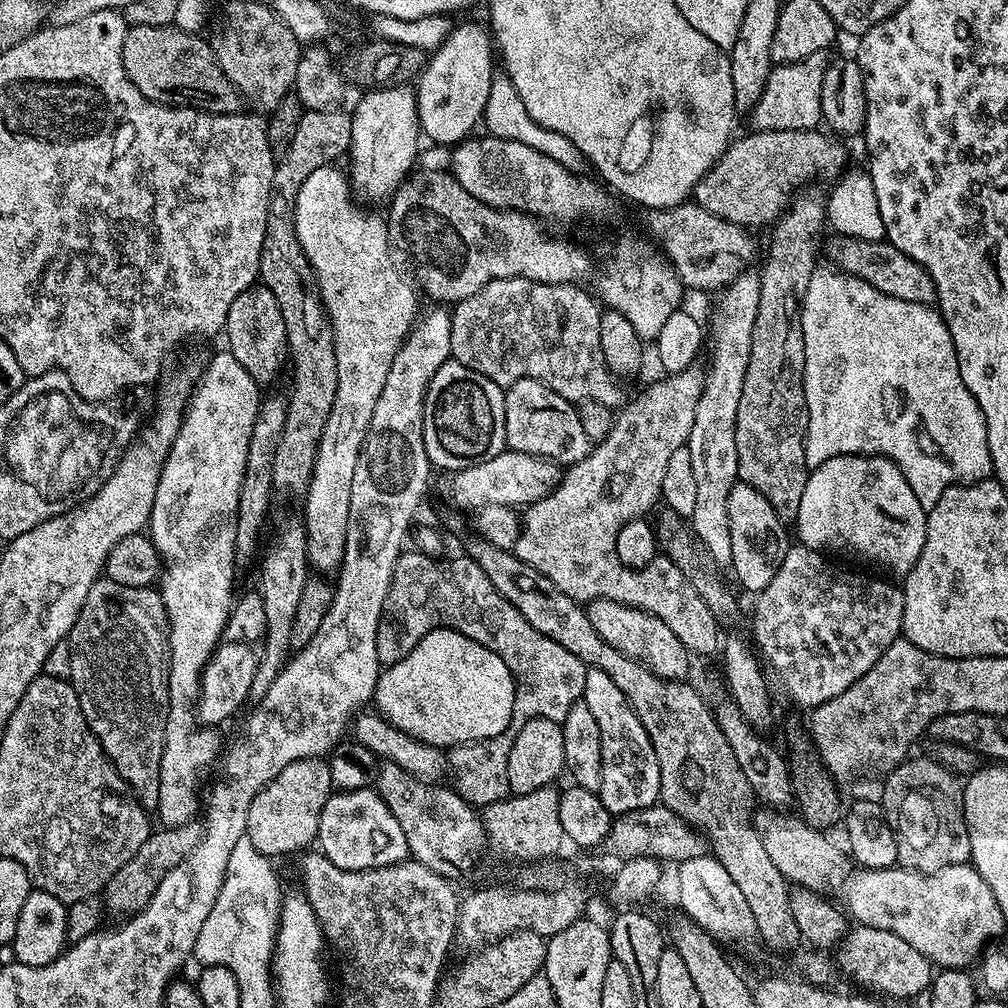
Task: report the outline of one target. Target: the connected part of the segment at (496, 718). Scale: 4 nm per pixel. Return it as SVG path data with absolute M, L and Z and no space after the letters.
M435 628L421 640L414 650L398 662L387 665L376 683L374 708L395 728L413 736L415 740L447 750L457 744L473 744L476 740L489 740L510 726L514 710L516 683L502 658L476 640L466 638L452 628Z

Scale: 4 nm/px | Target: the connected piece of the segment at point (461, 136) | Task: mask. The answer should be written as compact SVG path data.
M459 24L453 27L444 39L444 45L435 49L429 55L428 65L420 73L414 84L416 105L418 106L418 118L420 119L420 131L428 136L433 145L455 146L461 140L467 140L473 135L472 127L481 123L486 110L487 99L490 98L491 82L494 75L492 68L492 56L494 60L494 40L489 29L480 24Z

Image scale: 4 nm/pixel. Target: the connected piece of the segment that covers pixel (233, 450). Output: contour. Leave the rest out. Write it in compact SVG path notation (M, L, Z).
M221 350L212 361L204 368L204 374L199 376L195 385L192 398L188 404L188 410L184 414L184 421L178 430L178 434L172 443L170 454L162 466L162 474L158 478L158 490L154 490L154 506L148 519L147 531L150 533L152 545L158 550L162 561L162 575L158 581L158 591L162 602L166 606L168 615L168 722L166 724L166 742L162 754L162 770L158 784L158 806L154 809L155 815L160 815L160 824L165 828L182 826L186 822L197 819L202 808L202 796L200 800L200 779L208 772L208 767L216 760L220 752L220 736L215 727L201 726L198 723L198 705L200 702L200 679L207 666L212 651L216 649L216 643L220 641L222 630L228 621L228 613L232 611L234 595L232 596L232 579L238 575L238 569L234 562L234 534L236 533L236 519L238 518L238 490L242 490L242 474L246 470L246 446L250 446L250 434L254 430L254 422L258 418L258 410L262 399L261 385L246 374L246 369L234 358L234 354L227 350Z

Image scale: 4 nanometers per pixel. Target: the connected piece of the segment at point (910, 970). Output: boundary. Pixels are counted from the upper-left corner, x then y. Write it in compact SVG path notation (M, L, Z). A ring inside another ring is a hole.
M862 924L844 935L842 943L835 949L834 963L843 975L845 972L854 983L864 987L861 989L881 997L893 996L896 1000L908 1000L911 996L923 997L932 986L934 964L926 957L924 952L914 950L910 942L898 938L898 934L890 934L890 930L878 930Z

